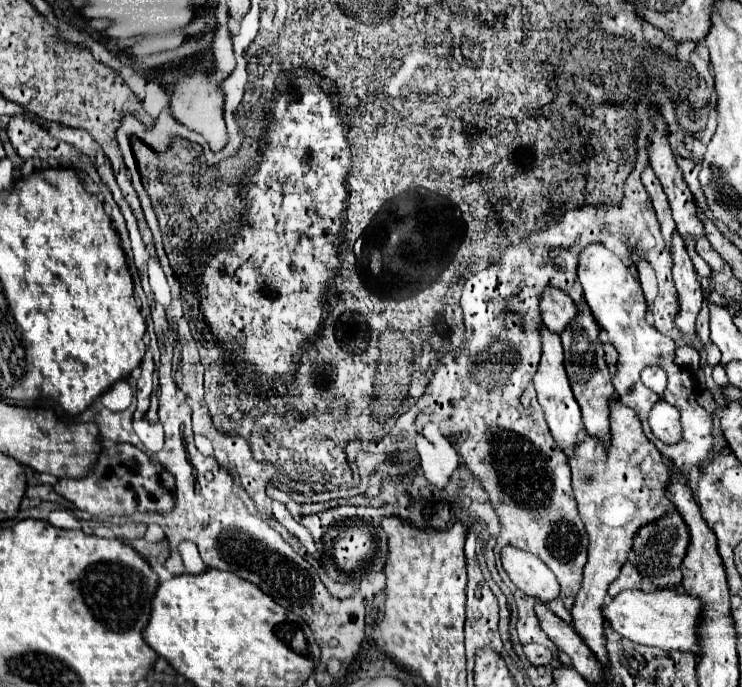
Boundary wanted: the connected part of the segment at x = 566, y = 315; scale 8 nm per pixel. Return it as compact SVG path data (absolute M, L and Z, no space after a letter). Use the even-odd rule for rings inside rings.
M548 288L542 296L542 314L544 326L554 334L560 334L578 316L578 308L566 292Z

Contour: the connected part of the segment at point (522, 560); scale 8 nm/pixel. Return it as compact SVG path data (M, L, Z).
M508 544L500 550L500 560L516 588L526 592L528 596L540 598L542 602L558 596L560 586L554 572L534 554Z

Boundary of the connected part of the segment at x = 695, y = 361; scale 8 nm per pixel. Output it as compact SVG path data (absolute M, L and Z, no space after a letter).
M680 344L677 347L674 361L680 364L680 366L687 366L693 370L700 368L700 355L698 351L686 344Z

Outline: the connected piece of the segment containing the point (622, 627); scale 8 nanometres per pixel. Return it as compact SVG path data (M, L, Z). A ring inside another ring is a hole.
M672 588L654 590L648 594L642 590L622 590L602 606L602 614L618 634L636 644L684 652L692 650L698 642L696 618L700 616L700 602L688 594L678 594Z

